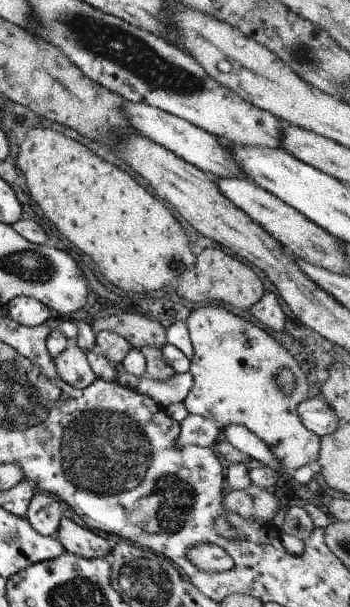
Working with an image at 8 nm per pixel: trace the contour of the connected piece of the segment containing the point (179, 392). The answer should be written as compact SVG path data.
M120 368L116 370L116 383L150 398L154 404L166 410L171 404L182 403L192 385L192 376L187 371L170 376L168 380L156 380L150 378L148 374L142 376L127 374L123 368Z

